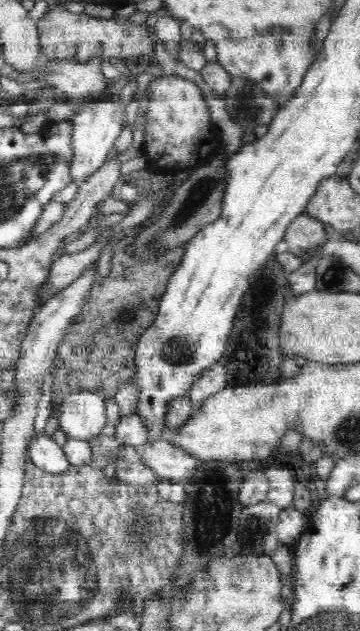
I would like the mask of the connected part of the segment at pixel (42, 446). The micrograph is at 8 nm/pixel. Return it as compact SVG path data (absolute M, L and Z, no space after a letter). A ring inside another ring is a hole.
M35 433L27 451L30 461L44 472L62 474L70 469L70 462L62 446L45 433Z

